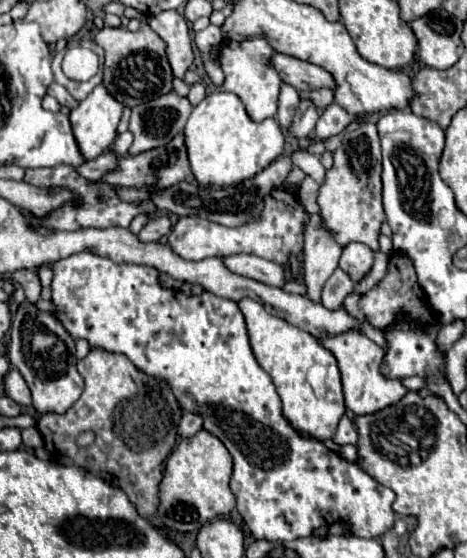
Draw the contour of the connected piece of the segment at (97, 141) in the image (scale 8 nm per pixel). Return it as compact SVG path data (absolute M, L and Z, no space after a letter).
M98 85L80 105L70 113L74 137L80 153L90 161L108 149L116 139L124 105L118 103L104 85Z

